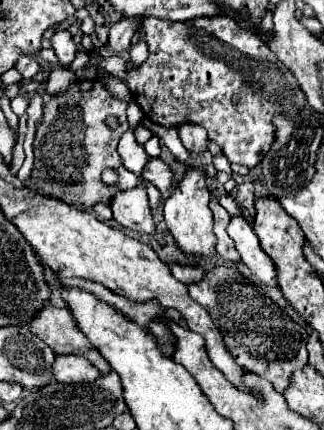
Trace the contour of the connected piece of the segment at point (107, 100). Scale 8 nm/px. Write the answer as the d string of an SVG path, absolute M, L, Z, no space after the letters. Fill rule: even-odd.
M41 66L41 72L45 74L45 80L39 84L37 92L43 94L43 118L37 122L37 134L33 140L33 152L35 152L35 166L31 180L25 186L41 188L45 194L59 198L67 204L81 204L87 208L93 208L95 202L109 204L115 190L129 190L139 184L139 178L125 170L121 164L121 158L117 154L117 142L121 134L129 128L127 124L127 102L115 98L103 78L95 80L75 80L65 92L47 96L47 76L49 70ZM117 114L119 126L113 130L105 124L105 118ZM105 168L113 168L119 176L115 186L109 186L103 182L101 172Z

